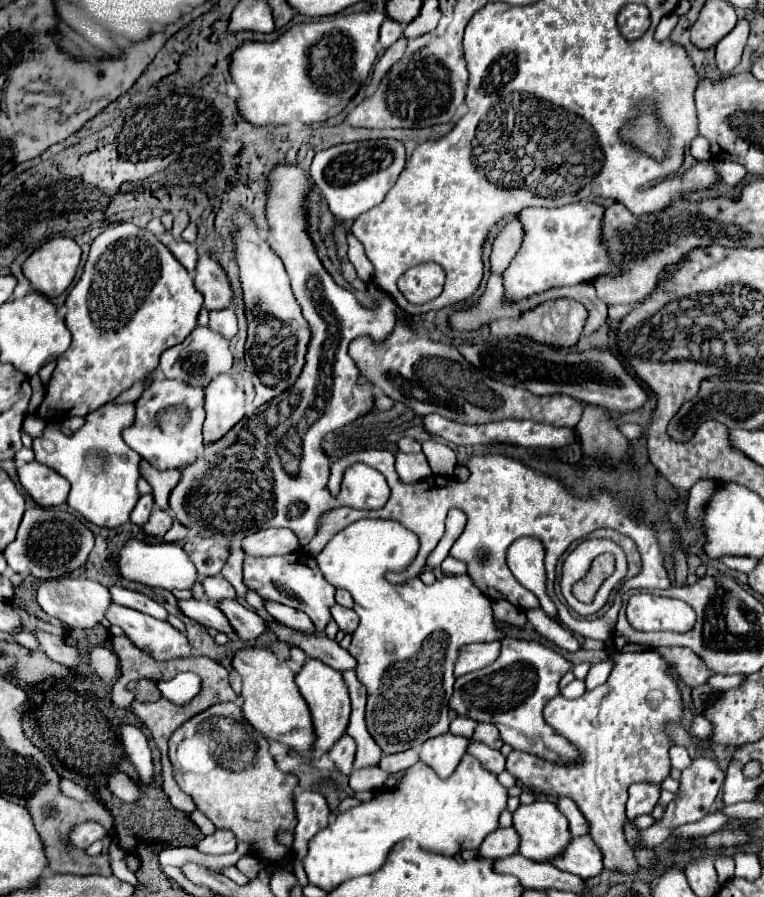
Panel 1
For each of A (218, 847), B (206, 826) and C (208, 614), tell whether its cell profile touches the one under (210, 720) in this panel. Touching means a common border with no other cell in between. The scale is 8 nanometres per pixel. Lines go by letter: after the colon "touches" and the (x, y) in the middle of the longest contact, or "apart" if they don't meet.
A: touches (229, 830)
B: touches (207, 817)
C: apart

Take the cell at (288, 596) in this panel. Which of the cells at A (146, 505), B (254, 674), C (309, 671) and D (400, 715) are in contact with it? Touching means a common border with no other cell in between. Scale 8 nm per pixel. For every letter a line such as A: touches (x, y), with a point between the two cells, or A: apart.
A: apart
B: apart
C: apart
D: touches (322, 574)

